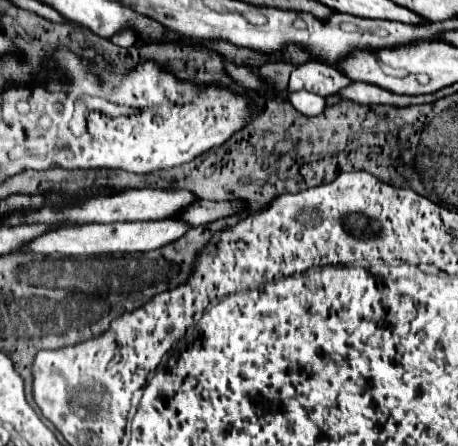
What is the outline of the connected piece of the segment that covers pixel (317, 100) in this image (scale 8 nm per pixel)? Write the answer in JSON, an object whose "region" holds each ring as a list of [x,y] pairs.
{"region":[[[301,90],[301,92],[295,92],[293,94],[293,104],[299,112],[307,114],[307,116],[315,116],[319,114],[321,110],[325,110],[325,100],[317,94],[311,94],[307,90]]]}

